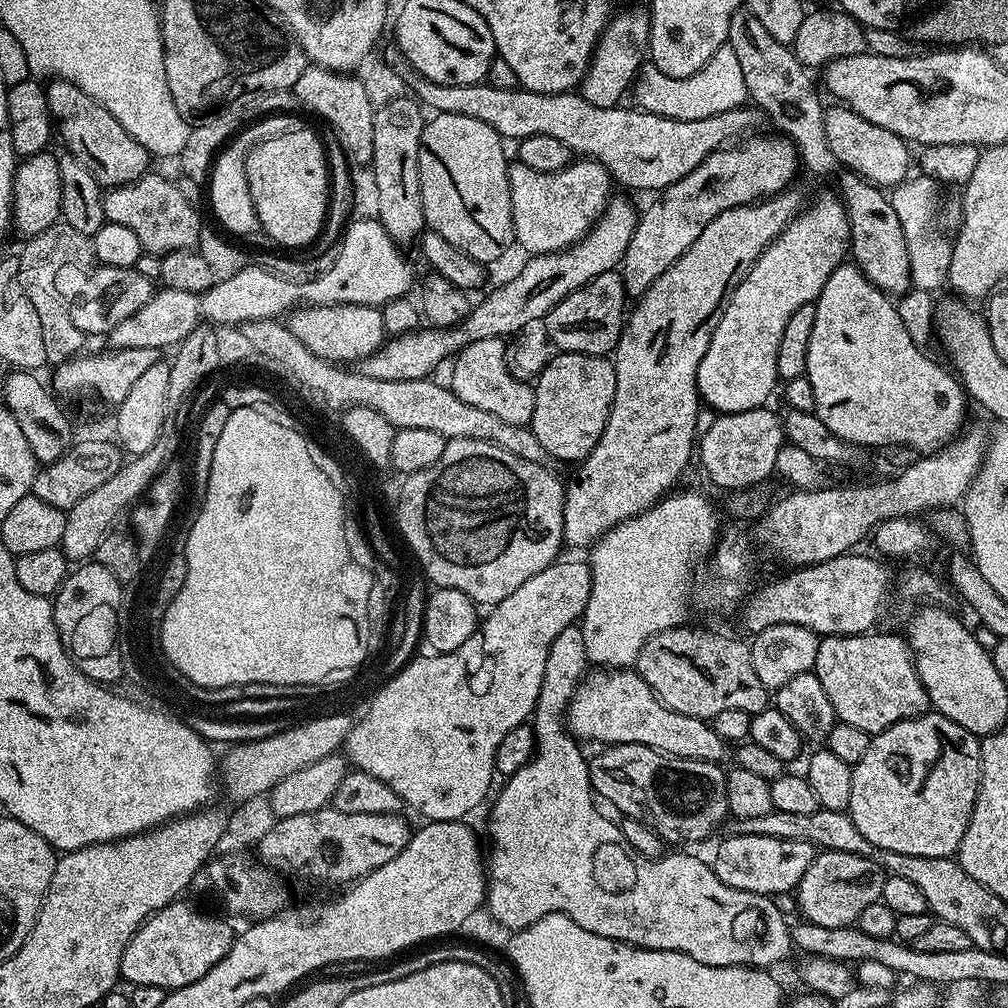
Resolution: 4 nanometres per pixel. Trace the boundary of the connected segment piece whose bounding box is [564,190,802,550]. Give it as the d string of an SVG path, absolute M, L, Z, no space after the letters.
M785 190L762 200L757 200L755 204L743 204L742 206L734 206L730 210L722 210L722 214L718 214L718 218L714 218L706 226L706 230L702 230L702 234L698 234L698 238L694 238L694 246L690 246L690 250L686 250L682 254L682 258L678 258L674 262L674 266L670 266L670 270L666 270L652 283L649 288L644 291L644 295L635 301L636 309L627 313L624 329L620 331L620 341L617 342L614 349L614 363L616 366L616 385L614 386L614 402L610 406L610 414L606 426L602 430L602 438L598 438L598 442L594 446L594 450L590 450L590 454L579 465L580 468L573 478L572 484L567 485L564 494L564 543L570 549L580 547L584 550L591 549L600 537L605 536L610 529L618 526L622 522L626 522L630 518L634 518L638 514L642 514L647 508L653 508L655 504L660 503L677 487L676 484L680 480L680 475L684 472L684 467L688 464L688 459L693 459L694 445L698 440L696 431L696 415L700 413L702 401L700 393L696 390L696 375L698 374L698 362L702 362L702 354L706 354L706 346L710 346L710 338L714 334L714 326L718 326L718 318L722 318L722 310L728 305L728 297L734 294L734 290L742 282L742 278L754 266L754 262L763 254L768 245L774 238L778 238L778 234L782 232L784 227L801 211L800 196L793 190Z

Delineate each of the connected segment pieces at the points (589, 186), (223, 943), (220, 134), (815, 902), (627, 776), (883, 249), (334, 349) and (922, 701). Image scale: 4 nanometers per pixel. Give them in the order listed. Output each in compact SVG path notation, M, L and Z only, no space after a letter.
M587 158L573 159L557 172L530 170L530 166L512 162L508 165L508 181L515 243L534 256L561 252L563 248L577 244L595 226L614 192L610 173L597 160Z
M184 902L167 904L162 910L155 912L130 938L120 963L120 980L123 983L128 983L128 986L158 986L165 990L190 986L190 982L198 982L202 974L218 966L222 958L226 958L234 939L231 926L224 920L215 920L214 917L199 912L192 904L180 903Z
M287 88L243 92L235 100L225 103L219 110L213 111L207 118L201 119L199 121L201 124L197 128L196 125L189 127L186 146L182 146L178 157L181 168L179 171L186 178L193 179L197 184L203 185L209 179L213 160L229 143L230 138L235 137L241 129L269 114L292 114L299 108L298 98Z
M821 851L810 862L810 870L802 874L800 884L794 890L796 904L807 923L814 926L847 928L855 925L858 914L866 906L877 903L882 894L886 873L872 861L870 856L846 854L845 852Z
M609 744L599 751L596 757L593 755L588 761L593 793L603 803L605 800L606 803L613 804L621 812L621 817L650 826L650 830L654 830L654 834L658 834L669 845L676 844L679 840L704 840L723 820L729 819L725 769L720 764L667 756L659 748L641 744Z
M841 171L838 195L844 201L850 225L850 256L865 278L876 288L881 288L893 298L909 291L910 254L902 234L902 222L894 214L894 206L885 189L869 184L856 172Z
M310 304L287 313L290 334L318 358L332 364L352 366L380 349L386 339L384 313L370 304Z
M876 635L823 637L818 646L814 669L818 682L822 682L822 690L826 690L826 698L830 698L830 706L834 706L837 721L858 726L858 730L873 734L894 726L900 720L925 715L930 708L928 692L918 678L916 661L912 659L912 650L907 639L903 635Z

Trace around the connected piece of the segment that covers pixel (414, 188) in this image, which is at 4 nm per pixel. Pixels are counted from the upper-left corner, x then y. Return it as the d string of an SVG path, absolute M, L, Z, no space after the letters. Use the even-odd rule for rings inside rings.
M405 94L379 105L374 111L374 154L370 172L378 184L379 205L375 219L390 234L398 246L405 246L425 231L420 189L420 132L426 116L421 105L411 95ZM421 112L421 113L420 113Z

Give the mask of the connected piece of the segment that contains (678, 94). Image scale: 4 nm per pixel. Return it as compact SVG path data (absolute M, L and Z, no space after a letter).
M727 43L718 48L702 70L684 79L670 78L669 75L663 74L662 70L658 70L656 65L643 65L633 81L633 94L635 105L644 112L680 121L693 121L741 107L747 101L748 91L742 75L742 66L739 65L733 48Z

